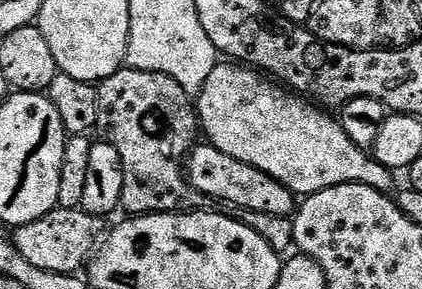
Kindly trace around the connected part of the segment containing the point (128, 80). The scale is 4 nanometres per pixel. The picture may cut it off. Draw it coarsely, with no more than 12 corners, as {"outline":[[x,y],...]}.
{"outline":[[163,73],[98,85],[127,214],[211,208],[182,160],[200,122]]}

